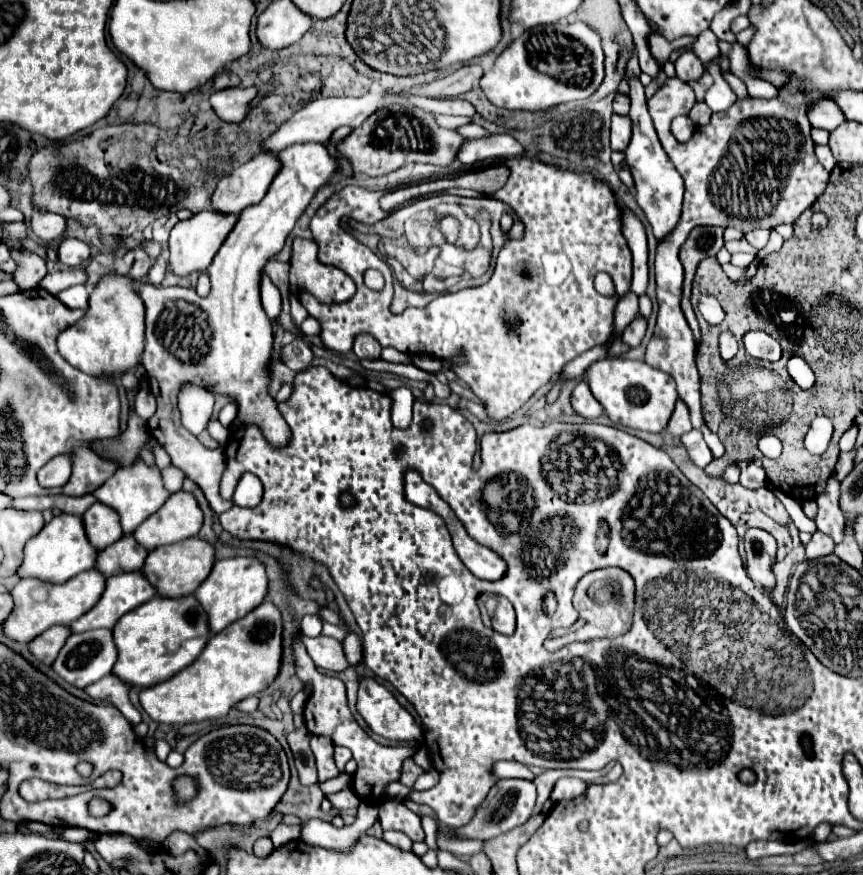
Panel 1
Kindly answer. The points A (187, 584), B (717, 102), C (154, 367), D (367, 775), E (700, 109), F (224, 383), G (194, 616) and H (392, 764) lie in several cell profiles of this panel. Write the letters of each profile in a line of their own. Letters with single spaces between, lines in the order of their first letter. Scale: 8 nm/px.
A
B
C F
D H
E
G

